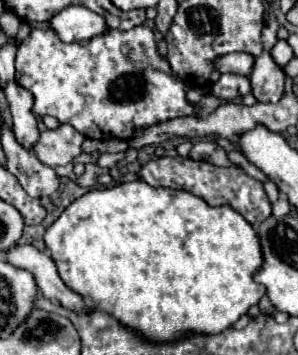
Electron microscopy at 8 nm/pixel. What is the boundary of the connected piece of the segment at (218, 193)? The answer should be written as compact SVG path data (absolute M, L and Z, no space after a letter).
M160 157L142 165L138 175L152 187L184 189L202 197L208 205L230 205L252 225L258 225L264 221L264 217L270 217L270 201L264 193L262 183L248 177L242 169L238 171L238 167L216 167L206 161L190 161L184 157Z

